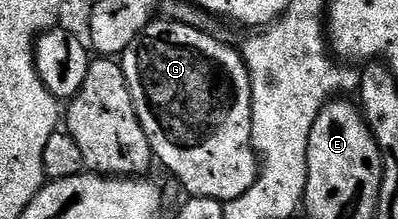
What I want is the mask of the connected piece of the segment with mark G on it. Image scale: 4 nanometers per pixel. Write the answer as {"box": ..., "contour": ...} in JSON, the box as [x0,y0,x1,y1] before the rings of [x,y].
{"box":[122,19,260,202],"contour":[[[153,19],[143,30],[136,35],[136,41],[122,54],[122,67],[126,74],[126,82],[130,86],[130,98],[134,102],[134,110],[142,122],[142,130],[146,130],[146,138],[152,147],[152,155],[160,160],[176,175],[176,180],[188,191],[189,197],[201,196],[202,198],[214,198],[221,202],[227,202],[234,198],[242,198],[250,186],[260,177],[260,162],[256,154],[256,147],[252,145],[252,91],[250,90],[250,74],[244,65],[244,57],[236,52],[228,44],[215,40],[208,32],[195,28],[192,24],[183,24],[180,20]]]}

